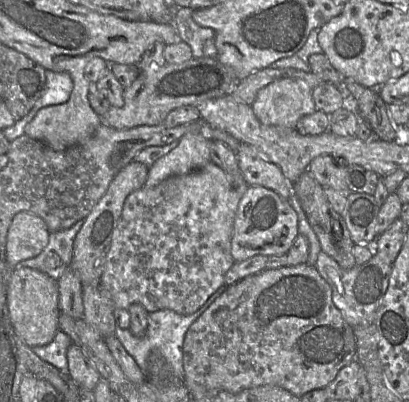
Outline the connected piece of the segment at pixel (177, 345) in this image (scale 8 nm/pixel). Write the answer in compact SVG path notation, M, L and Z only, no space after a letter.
M204 305L195 313L190 315L182 315L170 309L161 309L154 312L149 312L148 328L143 337L137 337L132 334L130 329L123 329L117 325L115 335L120 340L126 351L134 358L139 367L145 373L147 378L147 358L151 352L158 352L170 370L170 378L162 378L162 382L167 383L172 379L179 382L184 382L184 368L183 368L183 342L184 337L192 325L204 310Z

